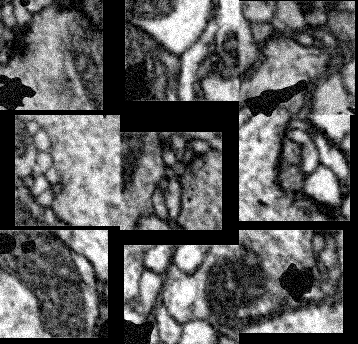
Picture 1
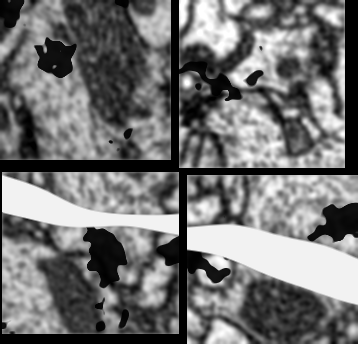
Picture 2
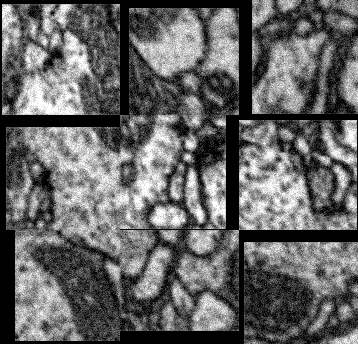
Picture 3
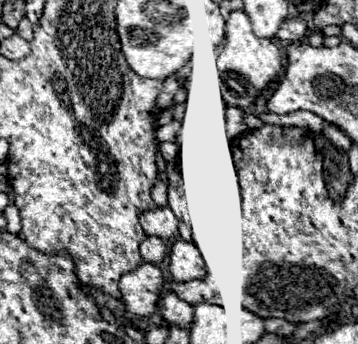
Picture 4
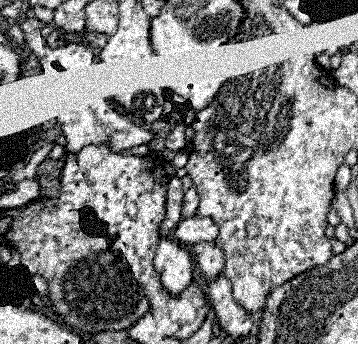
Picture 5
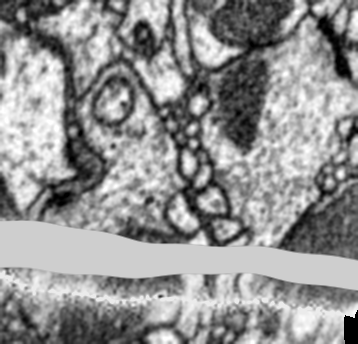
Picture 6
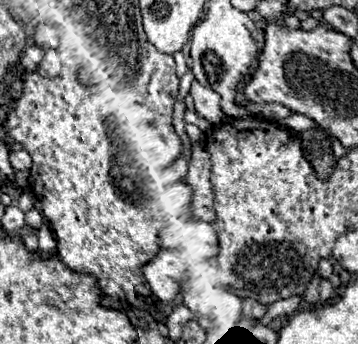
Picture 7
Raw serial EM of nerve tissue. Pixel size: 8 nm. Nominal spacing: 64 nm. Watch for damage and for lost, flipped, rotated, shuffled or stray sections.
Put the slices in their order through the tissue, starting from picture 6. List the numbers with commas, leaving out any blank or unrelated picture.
6, 1, 5, 3, 2, 4, 7

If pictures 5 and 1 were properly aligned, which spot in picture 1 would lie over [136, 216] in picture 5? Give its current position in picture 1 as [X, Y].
[210, 208]

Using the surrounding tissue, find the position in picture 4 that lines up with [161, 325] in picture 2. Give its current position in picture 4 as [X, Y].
[143, 329]

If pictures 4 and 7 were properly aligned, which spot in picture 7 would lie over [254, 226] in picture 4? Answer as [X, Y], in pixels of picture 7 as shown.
[228, 205]

